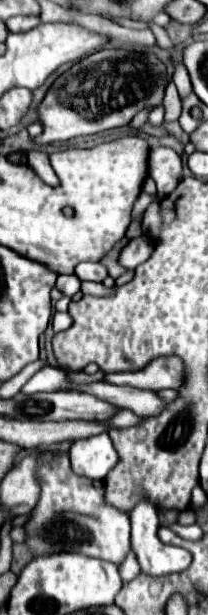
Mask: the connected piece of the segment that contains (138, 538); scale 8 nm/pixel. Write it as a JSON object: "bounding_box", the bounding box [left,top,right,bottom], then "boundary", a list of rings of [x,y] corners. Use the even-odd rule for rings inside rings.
{"bounding_box":[131,501,191,577],"boundary":[[[141,501],[131,511],[131,545],[141,571],[151,577],[185,571],[191,563],[191,555],[179,551],[179,547],[161,543],[157,529],[157,509],[149,501]]]}

